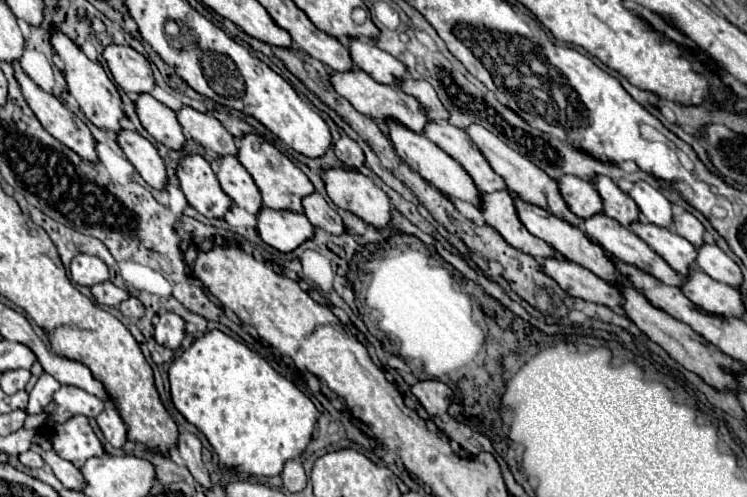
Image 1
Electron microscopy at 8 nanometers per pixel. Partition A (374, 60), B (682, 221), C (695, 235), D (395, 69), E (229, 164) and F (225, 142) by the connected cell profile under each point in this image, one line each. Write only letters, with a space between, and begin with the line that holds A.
A D
B C
E
F

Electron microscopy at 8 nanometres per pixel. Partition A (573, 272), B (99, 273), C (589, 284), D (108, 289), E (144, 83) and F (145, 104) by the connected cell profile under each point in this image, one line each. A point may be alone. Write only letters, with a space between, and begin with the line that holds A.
A C
B
D
E
F

